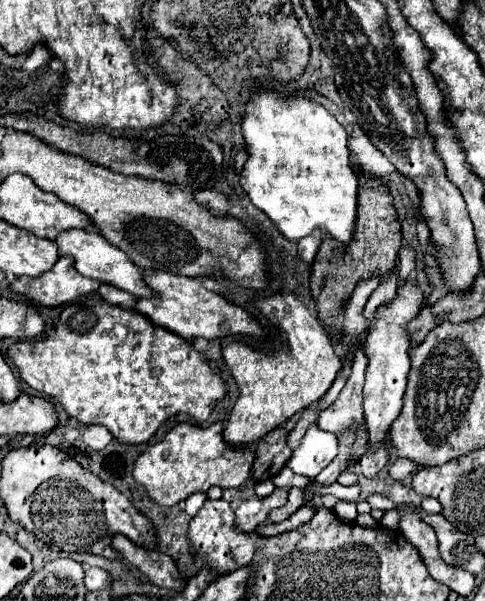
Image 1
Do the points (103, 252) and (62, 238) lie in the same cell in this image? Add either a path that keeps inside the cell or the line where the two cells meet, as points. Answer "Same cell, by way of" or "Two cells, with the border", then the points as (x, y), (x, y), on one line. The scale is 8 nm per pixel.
Same cell, by way of (95, 240)

